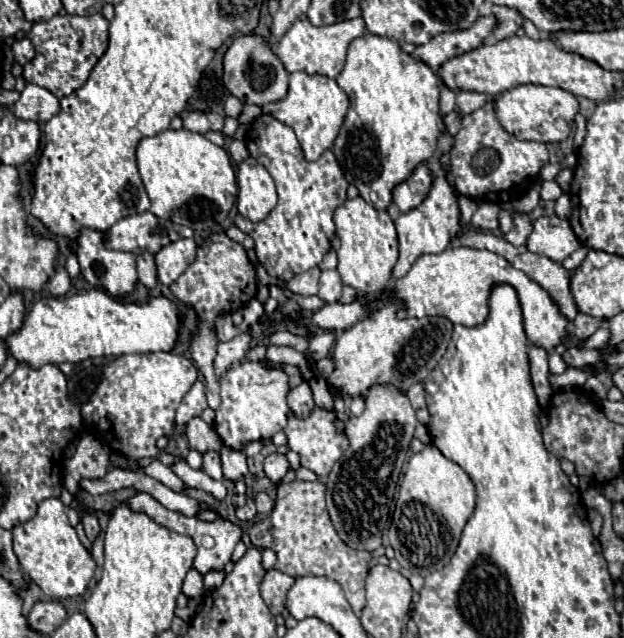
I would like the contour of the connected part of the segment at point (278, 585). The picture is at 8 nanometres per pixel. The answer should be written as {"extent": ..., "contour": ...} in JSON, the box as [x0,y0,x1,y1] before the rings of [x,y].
{"extent":[261,570,293,614],"contour":[[[269,570],[261,582],[261,598],[265,600],[267,608],[271,610],[271,614],[281,614],[285,610],[285,594],[291,588],[293,578],[277,572],[277,570]]]}

